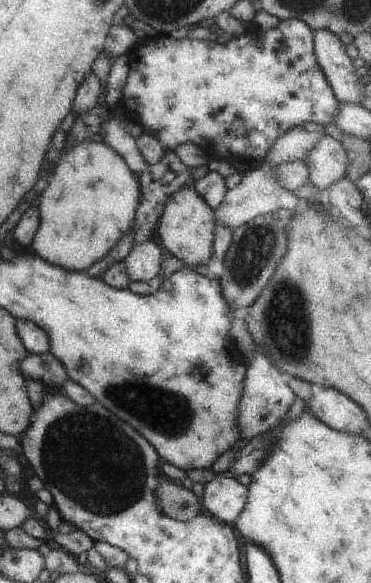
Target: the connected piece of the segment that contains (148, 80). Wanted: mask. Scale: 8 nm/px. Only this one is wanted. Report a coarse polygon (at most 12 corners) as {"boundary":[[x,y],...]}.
{"boundary":[[303,21],[131,48],[120,98],[167,151],[259,164],[340,104]]}

